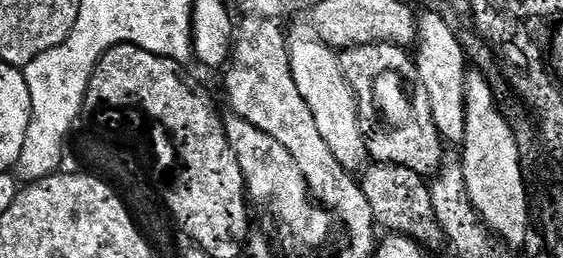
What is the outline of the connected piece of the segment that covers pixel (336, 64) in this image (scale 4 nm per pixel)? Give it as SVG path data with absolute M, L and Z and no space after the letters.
M311 22L294 24L285 36L285 47L288 50L288 64L291 65L291 76L298 86L299 93L310 105L318 133L338 163L350 172L357 172L360 165L365 166L369 160L366 147L367 138L360 127L360 110L357 98L341 69L337 50L329 47Z

